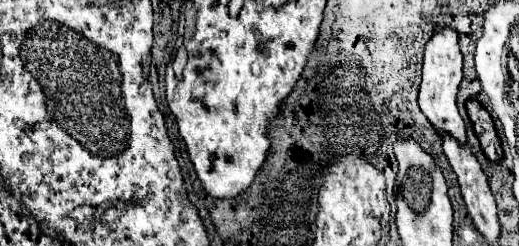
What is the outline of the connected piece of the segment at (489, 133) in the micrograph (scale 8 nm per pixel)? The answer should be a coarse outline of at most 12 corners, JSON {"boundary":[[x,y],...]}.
{"boundary":[[475,100],[467,114],[491,162],[503,158],[491,114]]}

